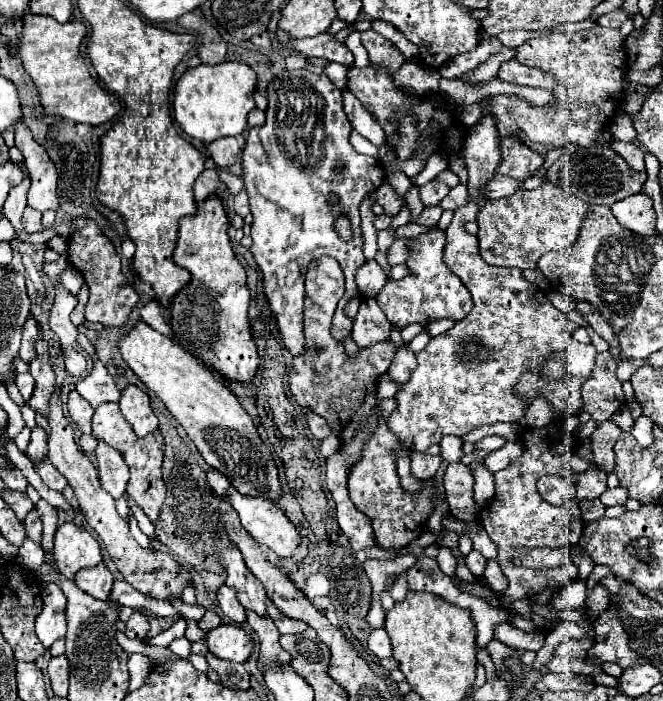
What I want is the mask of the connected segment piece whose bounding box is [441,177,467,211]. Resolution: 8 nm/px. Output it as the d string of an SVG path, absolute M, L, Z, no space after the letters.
M467 177L459 179L459 185L453 187L453 189L449 191L449 195L441 201L441 207L453 211L453 209L457 209L457 207L461 207L461 205L465 205L465 203L467 203Z

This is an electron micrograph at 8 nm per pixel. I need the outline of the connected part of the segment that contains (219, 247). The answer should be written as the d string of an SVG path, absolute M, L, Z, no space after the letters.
M209 197L193 217L179 221L179 239L173 259L191 273L191 281L171 299L173 339L195 359L215 367L227 379L251 383L259 365L255 337L249 323L249 287L243 265L237 261L227 235L227 213L219 197Z

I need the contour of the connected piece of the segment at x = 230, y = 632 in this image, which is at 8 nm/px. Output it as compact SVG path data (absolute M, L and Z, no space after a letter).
M219 625L207 633L207 647L219 659L245 663L253 653L253 639L239 625Z

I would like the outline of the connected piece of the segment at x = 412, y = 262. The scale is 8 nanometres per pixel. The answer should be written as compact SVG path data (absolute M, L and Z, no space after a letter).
M441 229L429 231L429 233L413 239L413 245L411 245L413 253L411 253L411 259L407 261L411 275L407 275L401 281L387 281L385 287L381 289L381 293L375 297L381 311L387 315L387 319L393 325L405 327L409 323L421 323L427 327L429 323L433 323L437 319L461 321L471 311L473 301L471 301L467 287L447 267L447 263L443 263L443 247L447 245L445 239L447 237Z

